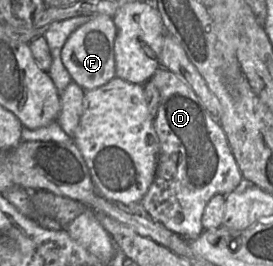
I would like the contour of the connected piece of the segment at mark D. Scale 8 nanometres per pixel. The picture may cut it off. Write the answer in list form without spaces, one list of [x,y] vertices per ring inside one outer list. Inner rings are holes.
[[[159,66],[152,77],[160,99],[153,124],[159,140],[154,179],[140,201],[143,208],[156,221],[186,240],[197,238],[203,231],[202,215],[208,201],[216,194],[227,195],[244,185],[243,176],[234,158],[226,135],[191,87],[170,70]]]

